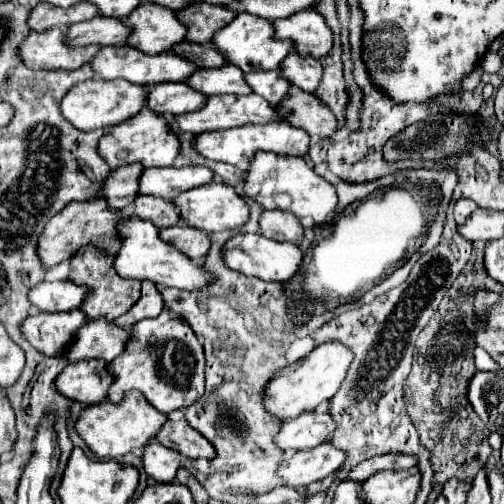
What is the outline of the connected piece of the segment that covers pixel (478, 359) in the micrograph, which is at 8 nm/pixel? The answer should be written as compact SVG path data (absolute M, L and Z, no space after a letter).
M476 347L474 349L474 365L480 369L480 371L500 371L496 367L496 361L492 361L492 357L482 349L482 347Z

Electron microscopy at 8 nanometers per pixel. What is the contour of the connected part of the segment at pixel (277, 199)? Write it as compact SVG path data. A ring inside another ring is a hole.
M258 151L250 163L250 169L244 177L244 193L246 197L260 203L264 209L280 209L302 217L312 217L316 225L324 225L332 219L338 197L334 187L316 175L302 157L292 155L276 155L268 151Z

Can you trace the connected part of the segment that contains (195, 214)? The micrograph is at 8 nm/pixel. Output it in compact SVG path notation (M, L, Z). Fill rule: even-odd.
M212 181L200 187L194 187L190 191L180 193L176 199L172 199L176 205L182 221L194 229L206 231L206 233L216 233L216 231L226 231L226 229L238 229L248 221L248 205L242 197L236 195L234 187L224 185L220 181Z

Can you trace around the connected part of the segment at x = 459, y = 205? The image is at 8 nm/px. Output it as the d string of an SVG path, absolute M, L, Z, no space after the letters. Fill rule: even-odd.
M460 197L454 205L454 221L456 223L464 223L466 217L470 217L470 213L476 209L478 205L472 201L472 199L466 199L466 197Z

